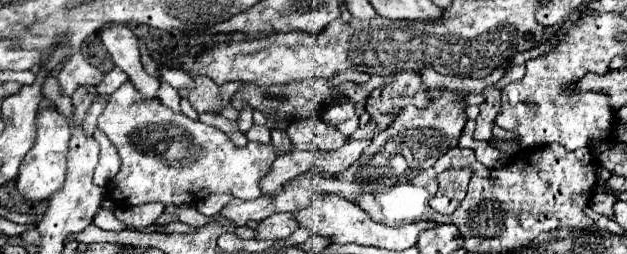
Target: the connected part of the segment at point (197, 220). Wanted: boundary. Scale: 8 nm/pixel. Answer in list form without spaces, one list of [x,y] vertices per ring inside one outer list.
[[[188,204],[188,206],[180,206],[180,208],[166,208],[164,214],[158,218],[156,224],[166,224],[166,222],[170,222],[172,218],[178,218],[178,220],[182,220],[182,222],[188,224],[188,226],[202,228],[202,226],[206,226],[206,224],[210,224],[210,222],[216,222],[216,220],[220,218],[220,214],[206,216],[206,214],[198,212],[196,206]]]

